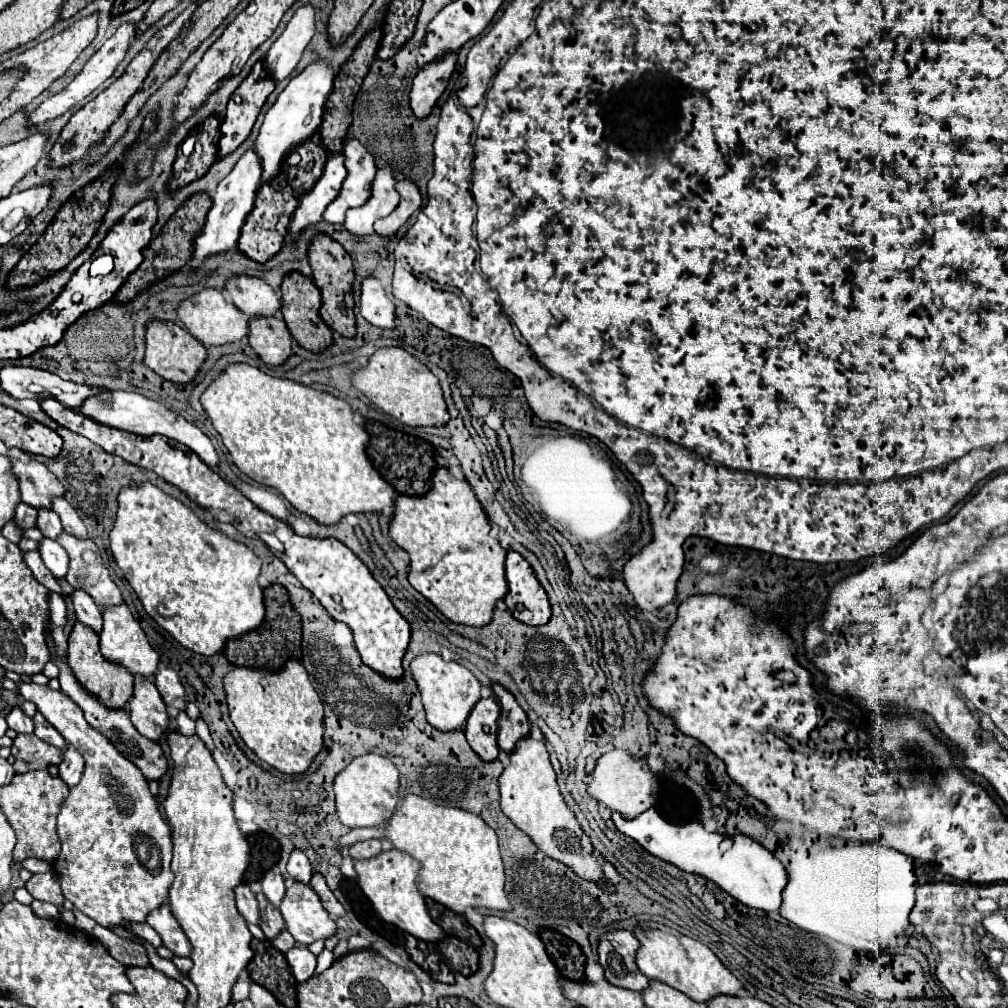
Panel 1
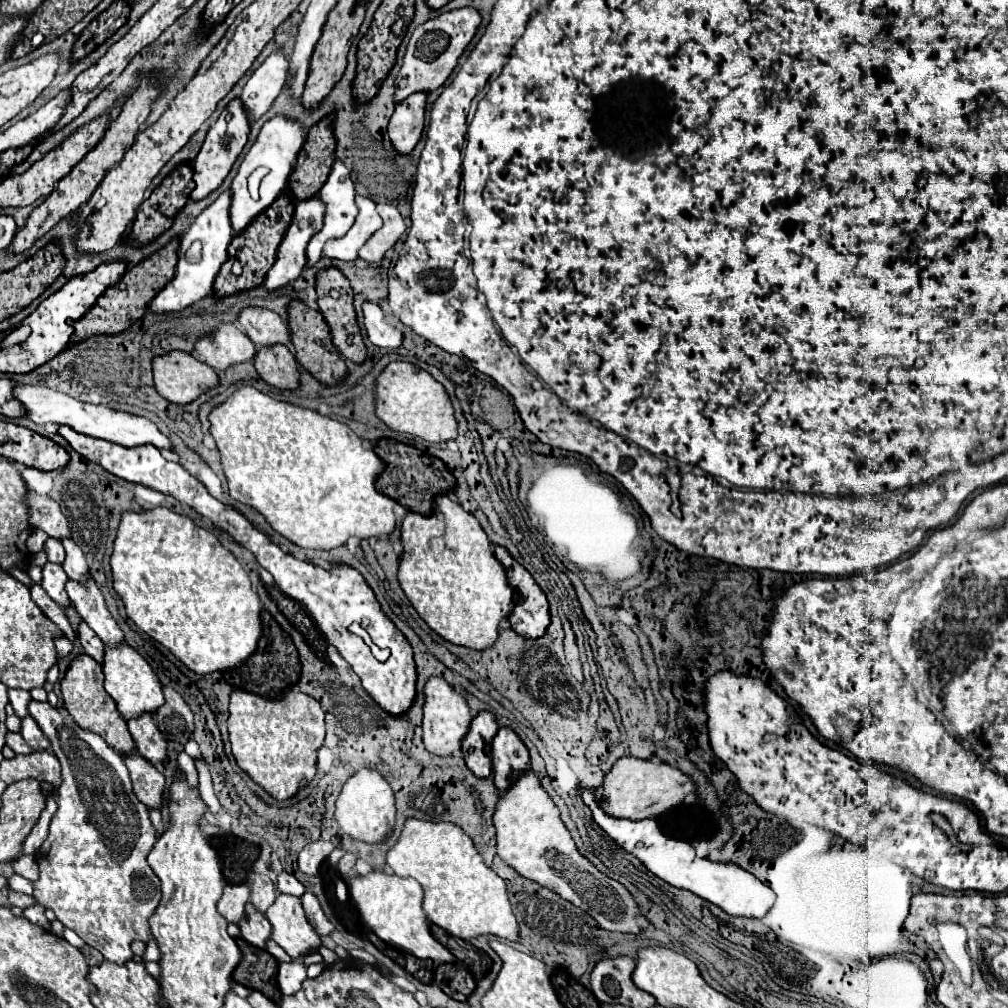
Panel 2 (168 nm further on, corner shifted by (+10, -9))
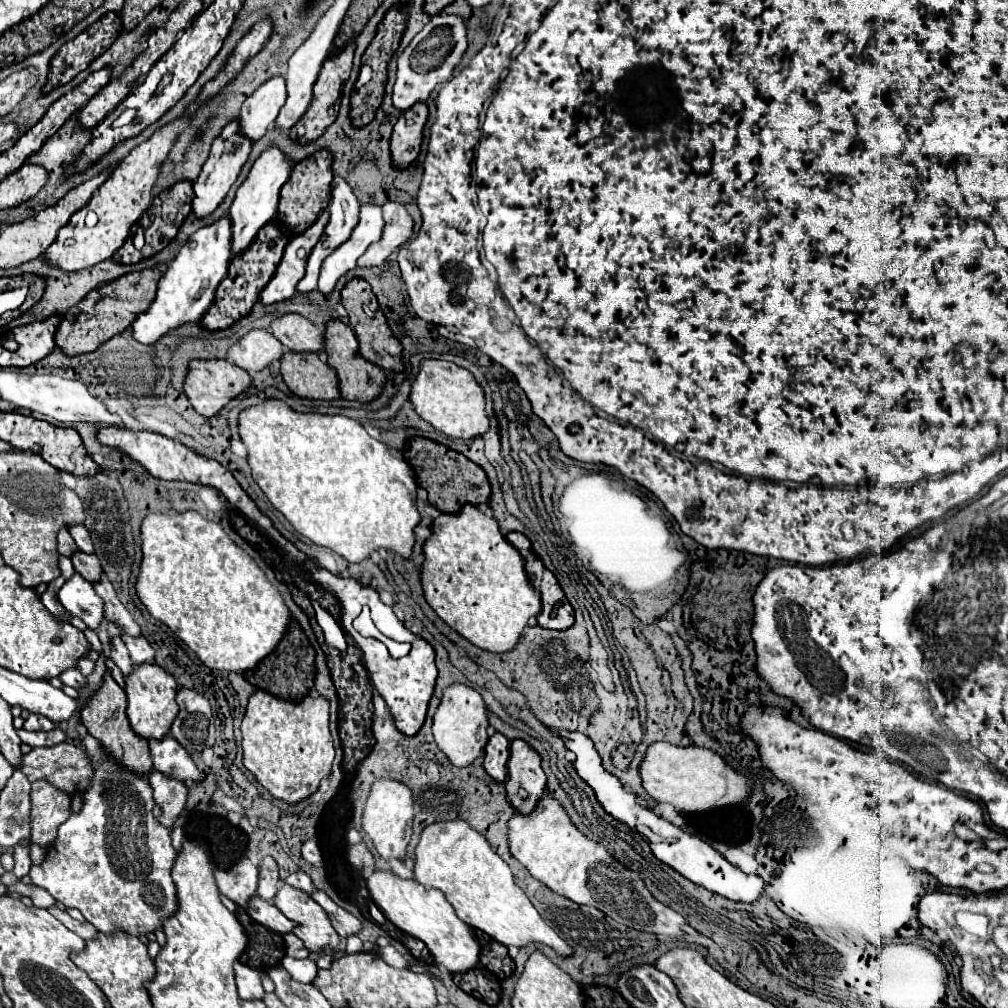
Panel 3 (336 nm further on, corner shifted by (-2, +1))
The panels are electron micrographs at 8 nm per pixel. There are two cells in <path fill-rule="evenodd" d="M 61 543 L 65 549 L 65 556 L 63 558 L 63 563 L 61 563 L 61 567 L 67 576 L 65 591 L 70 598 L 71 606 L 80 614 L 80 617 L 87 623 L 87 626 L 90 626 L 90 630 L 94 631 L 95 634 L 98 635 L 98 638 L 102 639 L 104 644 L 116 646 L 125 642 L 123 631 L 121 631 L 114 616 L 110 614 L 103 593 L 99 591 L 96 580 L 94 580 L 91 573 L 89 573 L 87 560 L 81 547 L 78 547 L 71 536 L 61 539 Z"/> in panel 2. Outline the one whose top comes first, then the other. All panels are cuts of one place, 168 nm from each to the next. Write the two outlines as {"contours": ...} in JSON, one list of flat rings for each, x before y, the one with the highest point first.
{"contours":[[[71,536,61,539,61,543,65,549,61,567,65,571,67,578,71,578,73,581,85,582,85,574,89,573,89,567,81,547,78,547]],[[91,573,85,574,85,582,67,578,65,591,70,598,71,606,104,644,116,646,125,642,124,633,110,614,105,597,99,591]]]}

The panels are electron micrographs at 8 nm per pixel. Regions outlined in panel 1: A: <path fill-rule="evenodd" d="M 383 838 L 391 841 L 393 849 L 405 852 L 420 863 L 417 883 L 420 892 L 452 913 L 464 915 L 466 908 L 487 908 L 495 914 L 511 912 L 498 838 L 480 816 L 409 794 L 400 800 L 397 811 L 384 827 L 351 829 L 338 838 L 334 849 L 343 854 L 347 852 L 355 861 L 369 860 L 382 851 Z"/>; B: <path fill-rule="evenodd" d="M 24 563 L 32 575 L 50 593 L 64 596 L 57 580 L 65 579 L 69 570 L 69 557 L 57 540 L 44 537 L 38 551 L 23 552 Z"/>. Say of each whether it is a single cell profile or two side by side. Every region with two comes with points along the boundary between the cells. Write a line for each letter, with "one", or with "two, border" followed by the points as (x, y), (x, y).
A: two, border (380, 839), (370, 838), (356, 841), (347, 849), (347, 852)
B: two, border (38, 550), (45, 567), (57, 579)

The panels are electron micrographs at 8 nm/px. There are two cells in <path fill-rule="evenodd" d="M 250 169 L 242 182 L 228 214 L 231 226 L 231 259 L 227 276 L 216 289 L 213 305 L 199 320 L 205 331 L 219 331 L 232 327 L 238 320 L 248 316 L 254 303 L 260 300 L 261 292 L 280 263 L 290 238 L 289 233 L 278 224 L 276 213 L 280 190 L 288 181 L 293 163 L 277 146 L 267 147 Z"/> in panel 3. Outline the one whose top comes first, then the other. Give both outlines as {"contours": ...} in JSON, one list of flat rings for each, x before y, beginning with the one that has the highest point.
{"contours":[[[277,146,267,147,250,169,246,180,242,182,228,214,231,226,231,256,237,256,250,248,257,235,266,224,275,221,279,204,280,190,288,181,293,163]],[[275,220,261,229,257,240,254,240,254,244,250,245,249,249,240,255,233,256,227,276,216,289,213,305,210,305,208,312,199,320,202,329,210,332,228,329,238,320,248,316,254,303,260,300,264,287,274,276,289,238,289,233]]]}

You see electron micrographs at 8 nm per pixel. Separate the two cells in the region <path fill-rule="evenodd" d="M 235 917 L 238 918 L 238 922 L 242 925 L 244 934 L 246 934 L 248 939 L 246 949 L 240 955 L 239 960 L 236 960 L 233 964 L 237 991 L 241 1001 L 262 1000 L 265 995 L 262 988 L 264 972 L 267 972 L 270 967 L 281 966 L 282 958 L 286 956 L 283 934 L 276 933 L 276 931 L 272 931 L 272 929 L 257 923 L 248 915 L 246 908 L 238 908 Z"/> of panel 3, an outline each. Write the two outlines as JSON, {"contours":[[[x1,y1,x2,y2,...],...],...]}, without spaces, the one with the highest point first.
{"contours":[[[238,908,235,917,248,939,239,961,262,972,267,972,270,967,281,966,282,958,286,956,283,934,257,923,248,915,246,908]],[[236,960,233,964,235,983,241,1001,262,1000,265,992,262,988,262,970]]]}

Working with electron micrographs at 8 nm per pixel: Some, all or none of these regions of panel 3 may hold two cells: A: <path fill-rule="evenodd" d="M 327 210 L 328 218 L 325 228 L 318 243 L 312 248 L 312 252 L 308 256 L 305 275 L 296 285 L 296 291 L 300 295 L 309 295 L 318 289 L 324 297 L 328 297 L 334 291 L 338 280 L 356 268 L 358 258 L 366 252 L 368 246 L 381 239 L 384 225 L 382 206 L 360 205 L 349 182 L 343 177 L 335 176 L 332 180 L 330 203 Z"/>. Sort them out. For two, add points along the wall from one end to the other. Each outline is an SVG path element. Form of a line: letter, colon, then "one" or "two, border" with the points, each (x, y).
A: two, border (361, 205), (357, 222), (349, 237), (322, 262), (317, 288)

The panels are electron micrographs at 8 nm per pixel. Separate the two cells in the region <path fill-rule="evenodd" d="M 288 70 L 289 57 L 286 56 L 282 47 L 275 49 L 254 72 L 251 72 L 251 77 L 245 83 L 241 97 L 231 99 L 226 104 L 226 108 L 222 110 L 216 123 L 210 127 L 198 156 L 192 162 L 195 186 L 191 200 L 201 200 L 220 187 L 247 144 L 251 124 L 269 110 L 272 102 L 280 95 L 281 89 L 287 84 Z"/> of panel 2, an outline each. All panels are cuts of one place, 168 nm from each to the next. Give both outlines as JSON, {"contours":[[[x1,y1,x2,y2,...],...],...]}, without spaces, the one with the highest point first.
{"contours":[[[282,47,268,55,264,62,251,72,251,77,245,83,240,100,246,107,251,124,266,113,272,102,287,84,289,57]],[[240,98,231,99,226,104,226,108,222,110,216,123,210,127,198,156,192,162,195,186,192,190,191,200,201,200,220,187,239,157,238,155,242,153,247,144,250,130,250,117,247,116,244,103]]]}

